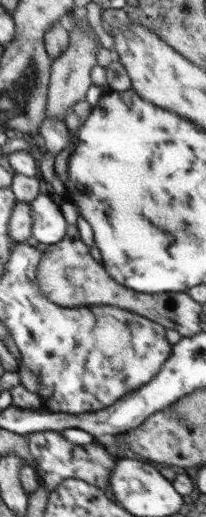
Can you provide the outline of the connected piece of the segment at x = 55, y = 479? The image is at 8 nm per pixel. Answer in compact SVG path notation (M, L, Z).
M53 431L34 432L27 435L27 439L29 453L36 463L35 466L31 466L31 463L25 460L20 469L21 487L27 493L27 497L39 487L44 487L49 492L55 489L62 480L71 477L82 479L103 491L110 484L110 475L115 467L115 454L107 446L98 442L91 445L73 445L59 432Z

